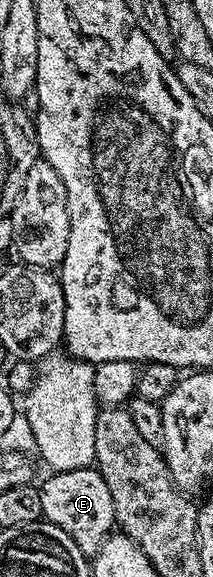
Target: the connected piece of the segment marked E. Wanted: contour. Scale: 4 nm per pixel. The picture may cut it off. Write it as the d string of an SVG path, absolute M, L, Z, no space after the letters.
M95 468L49 473L44 483L39 483L42 500L43 521L54 524L82 548L88 559L93 559L102 548L102 544L113 533L116 526L114 499L110 497L110 488L102 480L100 471Z

